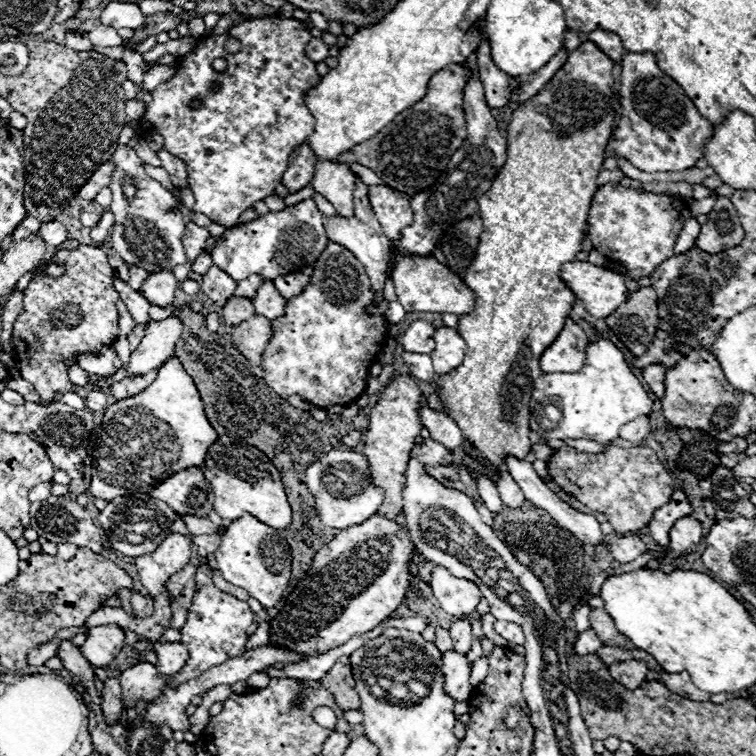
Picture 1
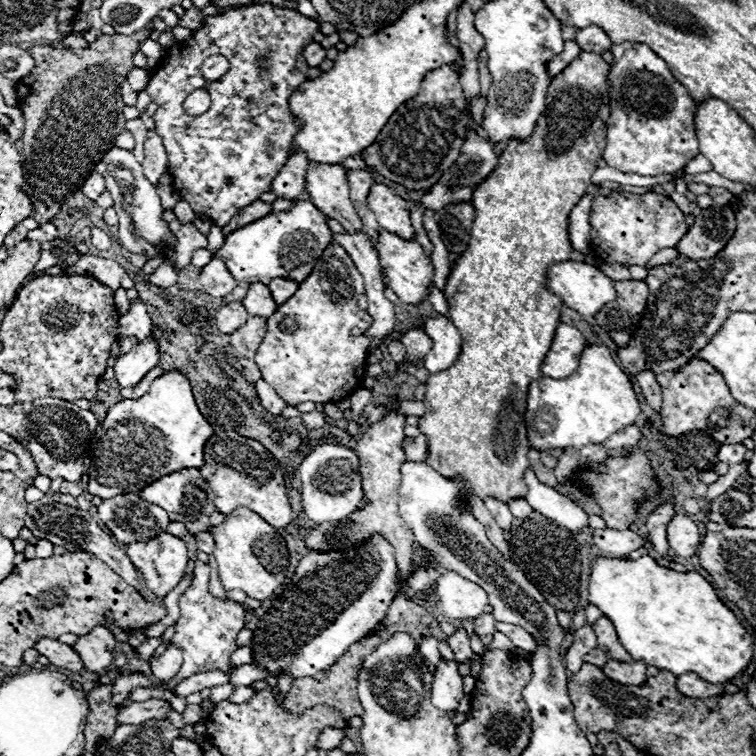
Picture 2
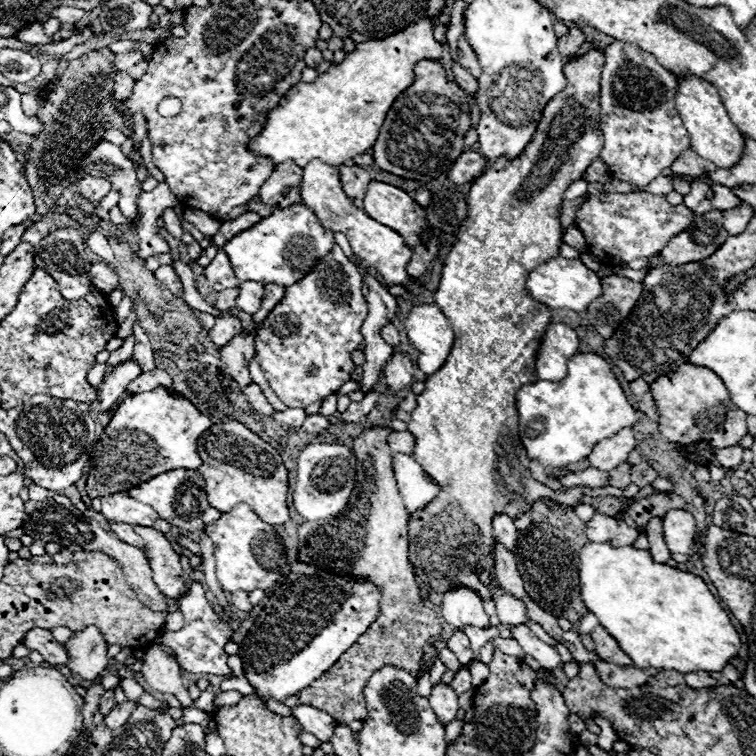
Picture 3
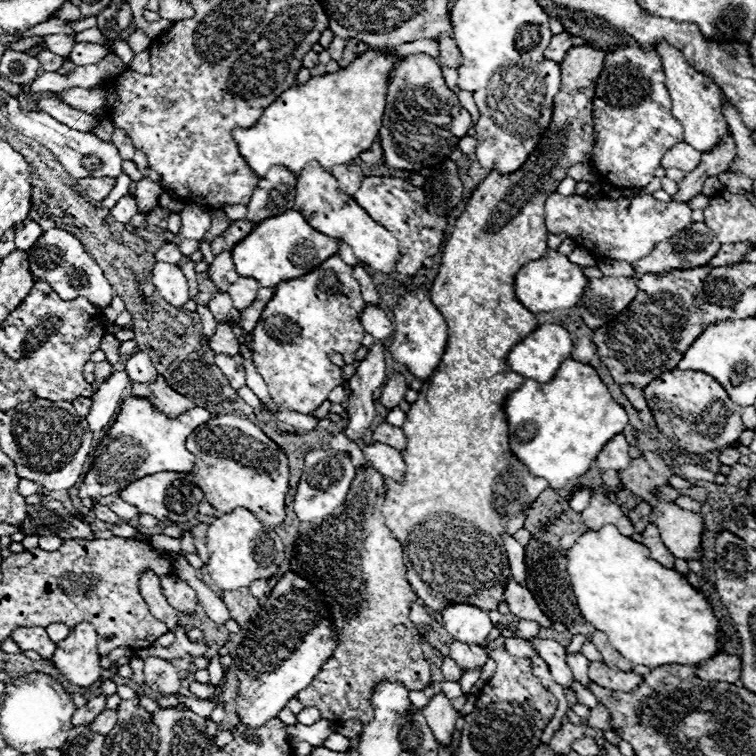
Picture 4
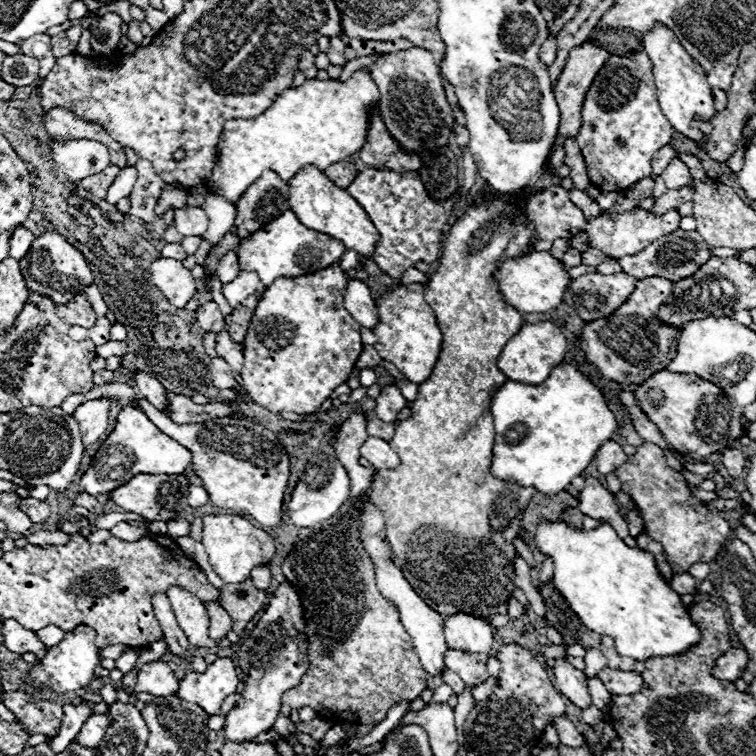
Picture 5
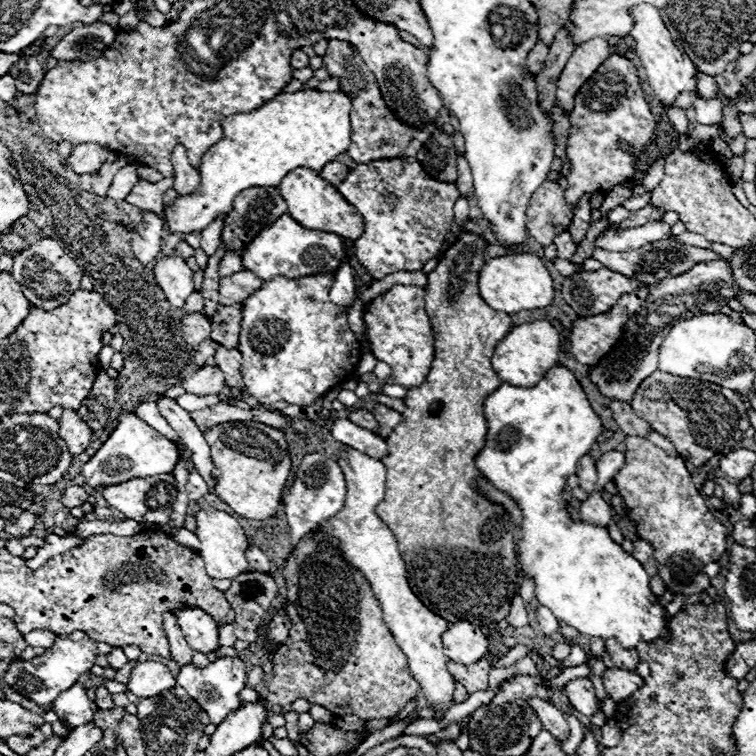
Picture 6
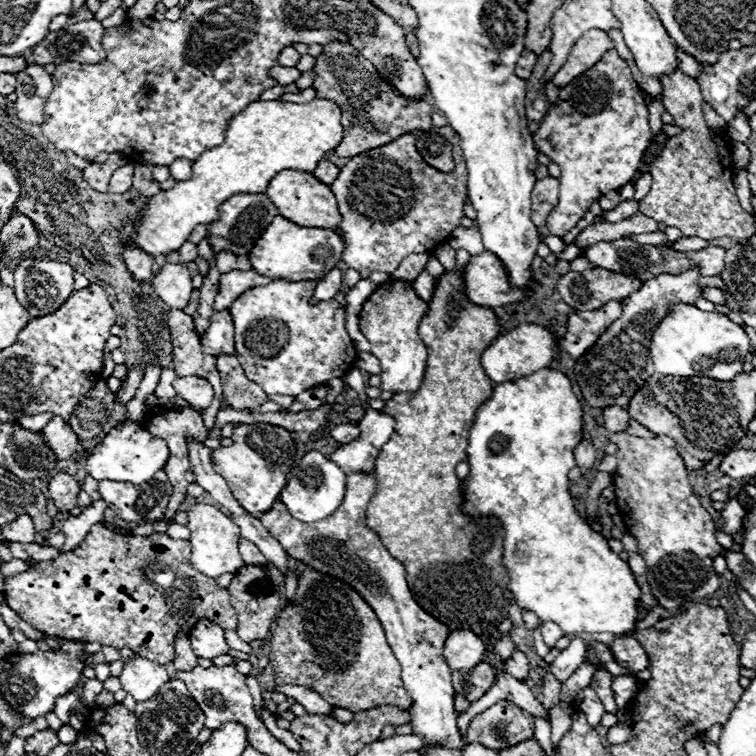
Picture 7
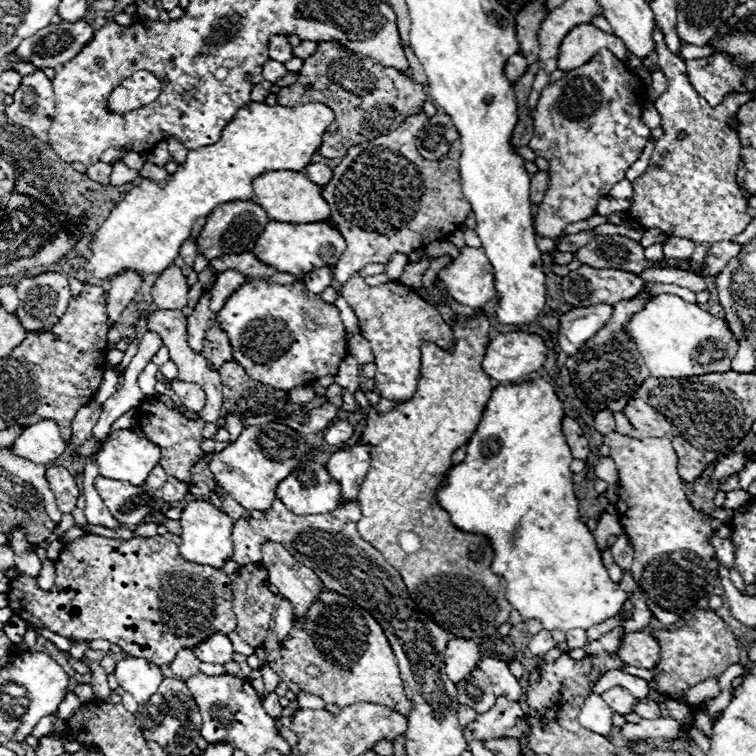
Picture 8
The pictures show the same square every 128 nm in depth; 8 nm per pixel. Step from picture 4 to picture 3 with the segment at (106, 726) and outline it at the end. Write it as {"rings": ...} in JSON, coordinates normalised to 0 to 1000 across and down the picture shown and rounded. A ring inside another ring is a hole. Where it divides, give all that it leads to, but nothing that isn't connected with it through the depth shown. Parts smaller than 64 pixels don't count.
{"rings":[[[169,926],[169,929],[164,929],[164,931],[153,931],[153,934],[146,939],[146,944],[138,947],[140,960],[146,960],[146,966],[161,963],[161,960],[169,955],[172,944],[180,939],[180,931],[183,931],[183,929],[175,929],[175,926]]]}

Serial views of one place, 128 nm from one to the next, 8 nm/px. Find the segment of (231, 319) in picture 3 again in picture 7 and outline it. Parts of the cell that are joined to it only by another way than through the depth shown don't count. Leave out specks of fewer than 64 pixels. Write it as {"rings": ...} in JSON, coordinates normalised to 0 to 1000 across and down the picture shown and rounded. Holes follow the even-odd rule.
{"rings":[[[288,468],[286,487],[294,500],[296,529],[310,537],[310,542],[339,542],[354,529],[349,516],[323,497],[323,489],[312,471]]]}

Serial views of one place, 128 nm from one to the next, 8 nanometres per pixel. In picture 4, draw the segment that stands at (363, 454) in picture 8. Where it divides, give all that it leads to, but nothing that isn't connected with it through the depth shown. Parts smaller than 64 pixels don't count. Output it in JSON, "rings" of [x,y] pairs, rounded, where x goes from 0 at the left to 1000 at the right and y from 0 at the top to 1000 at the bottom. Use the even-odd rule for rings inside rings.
{"rings":[[[519,492],[511,503],[511,508],[505,511],[505,526],[503,532],[511,537],[511,540],[521,540],[526,537],[532,529],[534,529],[534,521],[540,516],[540,505],[534,500],[532,492]]]}

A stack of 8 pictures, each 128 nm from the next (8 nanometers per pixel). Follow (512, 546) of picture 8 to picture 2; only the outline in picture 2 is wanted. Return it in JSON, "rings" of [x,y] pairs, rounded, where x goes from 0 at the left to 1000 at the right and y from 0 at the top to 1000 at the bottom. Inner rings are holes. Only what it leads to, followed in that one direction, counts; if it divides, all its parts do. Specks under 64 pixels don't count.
{"rings":[[[799,455],[778,458],[767,471],[767,481],[759,495],[738,503],[722,497],[706,503],[698,513],[696,542],[698,585],[714,598],[743,595],[749,590],[770,593],[775,587],[799,585],[810,574],[839,561],[849,545],[833,500],[812,479]],[[849,735],[844,741],[791,738],[780,757],[778,796],[788,799],[796,812],[810,820],[823,854],[828,854],[839,873],[852,873],[857,881],[884,886],[892,894],[921,889],[939,905],[958,905],[981,892],[997,868],[995,841],[987,836],[974,812],[950,791],[947,780],[931,762],[923,757],[884,754],[870,749],[860,735]]]}

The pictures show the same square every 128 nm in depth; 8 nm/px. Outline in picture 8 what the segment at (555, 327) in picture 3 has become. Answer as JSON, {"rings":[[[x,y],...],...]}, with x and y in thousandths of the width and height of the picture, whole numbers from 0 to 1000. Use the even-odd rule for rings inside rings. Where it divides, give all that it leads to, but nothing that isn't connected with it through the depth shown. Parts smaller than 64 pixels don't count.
{"rings":[[[672,439],[648,450],[638,489],[659,505],[683,505],[722,479],[722,455],[712,442]]]}

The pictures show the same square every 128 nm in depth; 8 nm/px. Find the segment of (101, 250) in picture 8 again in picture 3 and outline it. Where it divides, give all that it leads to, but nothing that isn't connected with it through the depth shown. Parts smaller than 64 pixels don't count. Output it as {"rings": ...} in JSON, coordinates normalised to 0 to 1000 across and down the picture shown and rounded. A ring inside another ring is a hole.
{"rings":[[[558,24],[545,34],[540,34],[537,40],[529,40],[505,53],[471,58],[468,69],[458,71],[458,77],[450,85],[439,85],[434,95],[423,98],[415,108],[394,108],[376,124],[373,135],[354,151],[354,161],[347,177],[331,185],[331,198],[336,198],[341,206],[360,209],[362,217],[389,212],[399,222],[415,209],[447,222],[471,204],[487,201],[497,188],[505,161],[513,146],[519,143],[521,132],[548,108],[550,82],[585,77],[585,61],[579,61],[579,56],[574,53],[574,34],[577,29],[571,24]],[[246,275],[243,283],[246,283],[249,291],[251,291],[267,310],[272,310],[272,312],[283,312],[292,299],[292,295],[286,288],[259,275]]]}

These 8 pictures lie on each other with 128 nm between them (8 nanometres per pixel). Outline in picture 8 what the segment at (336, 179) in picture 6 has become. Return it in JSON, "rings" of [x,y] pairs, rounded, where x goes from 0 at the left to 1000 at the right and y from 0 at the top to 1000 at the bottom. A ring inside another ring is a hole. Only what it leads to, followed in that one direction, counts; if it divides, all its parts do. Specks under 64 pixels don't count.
{"rings":[[[410,217],[410,220],[405,220],[405,233],[413,238],[413,241],[418,241],[421,246],[429,246],[431,241],[437,241],[437,235],[439,235],[439,222],[437,220],[431,220],[431,217]]]}

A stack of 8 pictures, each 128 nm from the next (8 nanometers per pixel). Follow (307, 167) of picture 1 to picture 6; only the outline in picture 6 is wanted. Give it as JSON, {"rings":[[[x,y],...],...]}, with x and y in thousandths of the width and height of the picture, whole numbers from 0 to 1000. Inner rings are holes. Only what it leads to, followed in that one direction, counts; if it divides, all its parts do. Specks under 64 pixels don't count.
{"rings":[[[357,246],[357,249],[331,249],[331,251],[320,251],[320,257],[315,257],[315,262],[310,262],[310,275],[304,278],[296,304],[294,304],[294,320],[299,323],[302,331],[323,331],[336,312],[341,312],[352,299],[357,299],[360,294],[365,294],[373,283],[381,280],[381,272],[370,257],[368,246]]]}

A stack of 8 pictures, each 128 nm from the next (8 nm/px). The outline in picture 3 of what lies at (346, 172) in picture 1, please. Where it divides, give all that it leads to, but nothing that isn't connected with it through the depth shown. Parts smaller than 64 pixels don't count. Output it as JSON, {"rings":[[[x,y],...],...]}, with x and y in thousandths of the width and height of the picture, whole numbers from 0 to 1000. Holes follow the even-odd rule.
{"rings":[[[413,212],[402,222],[399,233],[399,270],[410,272],[415,283],[421,283],[421,291],[426,299],[431,299],[439,307],[455,307],[463,317],[463,325],[471,339],[476,339],[487,352],[495,352],[495,357],[513,373],[513,376],[534,376],[542,370],[537,352],[545,344],[542,325],[534,320],[534,315],[516,304],[513,299],[505,299],[503,294],[495,294],[481,278],[474,278],[463,262],[452,251],[447,222],[431,220],[429,214]]]}

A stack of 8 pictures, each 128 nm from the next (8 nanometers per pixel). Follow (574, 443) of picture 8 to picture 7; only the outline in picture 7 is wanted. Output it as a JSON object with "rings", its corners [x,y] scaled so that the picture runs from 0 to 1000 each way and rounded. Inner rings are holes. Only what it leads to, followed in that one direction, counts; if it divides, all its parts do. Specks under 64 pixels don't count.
{"rings":[[[770,582],[770,587],[759,595],[762,601],[762,614],[765,619],[770,622],[770,627],[775,627],[783,616],[786,616],[786,608],[788,608],[788,595],[786,590],[778,585],[778,582]]]}

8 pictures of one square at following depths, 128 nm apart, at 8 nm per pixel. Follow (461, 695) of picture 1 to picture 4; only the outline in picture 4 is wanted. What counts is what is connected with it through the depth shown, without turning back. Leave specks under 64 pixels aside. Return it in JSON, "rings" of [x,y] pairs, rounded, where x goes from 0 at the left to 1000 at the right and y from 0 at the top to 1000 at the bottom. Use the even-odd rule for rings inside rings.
{"rings":[[[585,915],[577,918],[563,937],[558,937],[563,944],[563,955],[569,966],[574,966],[574,974],[579,976],[582,987],[595,987],[598,984],[598,968],[601,958],[606,952],[606,942],[601,939],[595,923],[590,923]]]}

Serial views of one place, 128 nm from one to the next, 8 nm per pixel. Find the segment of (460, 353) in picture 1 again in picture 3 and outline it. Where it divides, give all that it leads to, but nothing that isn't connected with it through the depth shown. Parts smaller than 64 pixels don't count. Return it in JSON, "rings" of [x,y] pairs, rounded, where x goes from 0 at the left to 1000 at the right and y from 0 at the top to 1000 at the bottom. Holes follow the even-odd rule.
{"rings":[[[569,402],[548,405],[534,431],[545,458],[553,463],[553,487],[561,495],[574,495],[585,487],[601,455],[598,431],[585,410]]]}

